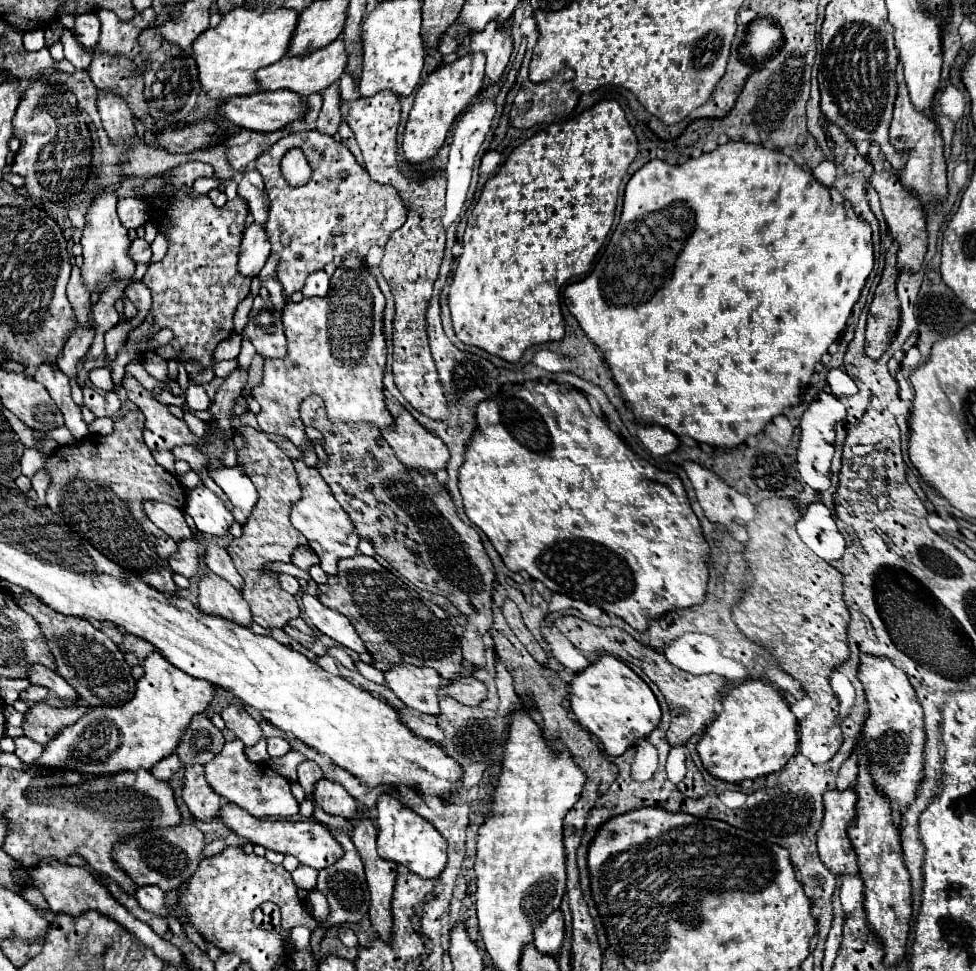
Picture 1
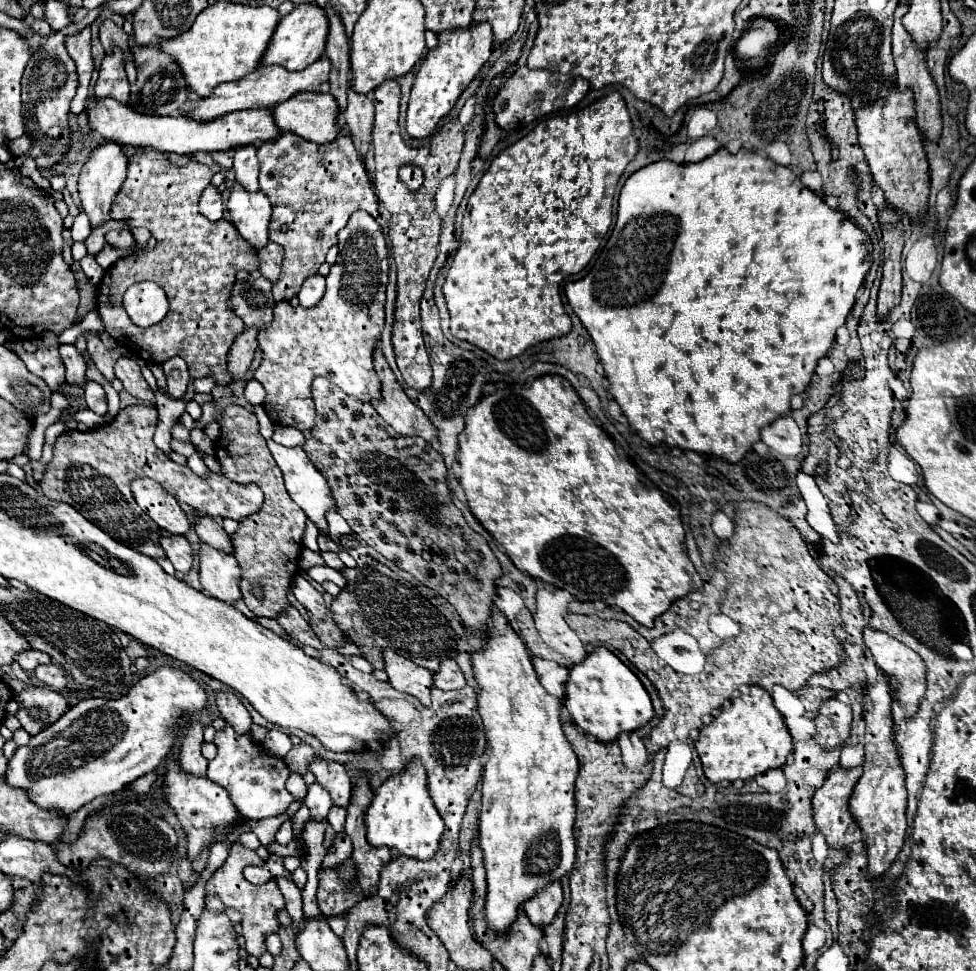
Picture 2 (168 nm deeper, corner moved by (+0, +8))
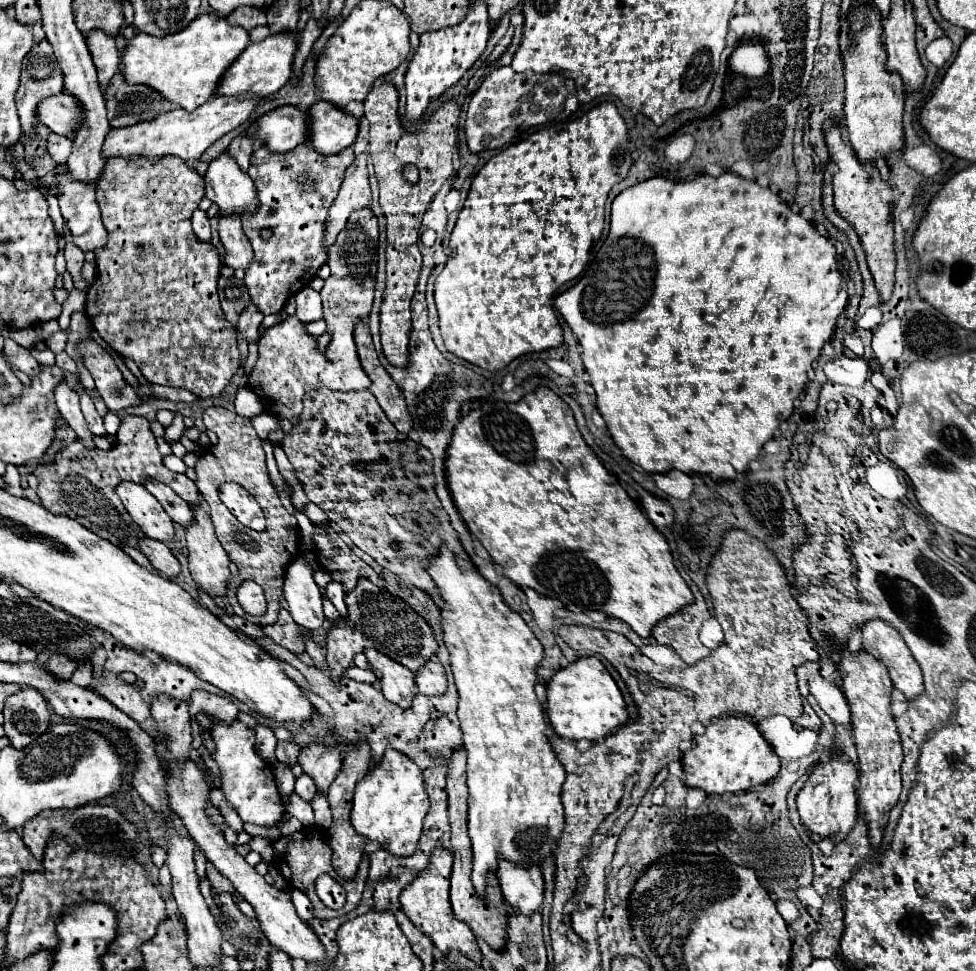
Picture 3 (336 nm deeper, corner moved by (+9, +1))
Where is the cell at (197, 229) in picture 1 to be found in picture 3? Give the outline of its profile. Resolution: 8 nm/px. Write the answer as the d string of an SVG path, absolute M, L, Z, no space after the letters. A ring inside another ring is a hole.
M111 157L105 165L105 173L101 173L101 181L97 185L97 201L103 213L103 225L109 233L109 241L105 249L97 249L97 279L91 287L87 287L87 303L85 303L85 315L89 317L91 325L95 331L107 341L111 349L115 349L121 357L133 359L141 373L145 375L147 381L159 383L159 385L171 385L171 387L181 387L197 397L217 397L223 393L223 389L229 385L231 377L239 369L239 351L237 351L237 331L233 325L229 325L221 317L221 307L219 307L219 295L217 295L217 281L221 277L221 255L213 243L199 241L193 233L191 225L191 215L199 207L199 203L205 196L205 185L203 177L191 169L183 159L179 157L159 157L159 159L147 159L147 157Z

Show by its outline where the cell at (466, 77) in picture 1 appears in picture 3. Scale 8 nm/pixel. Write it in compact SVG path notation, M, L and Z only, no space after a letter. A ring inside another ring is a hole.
M471 5L469 15L457 23L455 27L445 27L439 31L423 33L421 45L415 51L409 69L405 73L405 87L407 87L407 103L405 103L405 117L409 121L419 121L429 105L439 99L447 89L451 89L467 69L483 55L487 39L489 39L489 17L485 5Z

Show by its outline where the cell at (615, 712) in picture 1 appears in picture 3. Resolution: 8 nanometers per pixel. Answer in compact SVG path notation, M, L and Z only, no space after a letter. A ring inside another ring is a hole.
M583 657L559 669L547 683L549 721L557 735L573 741L601 741L629 723L627 705L611 673L597 657Z

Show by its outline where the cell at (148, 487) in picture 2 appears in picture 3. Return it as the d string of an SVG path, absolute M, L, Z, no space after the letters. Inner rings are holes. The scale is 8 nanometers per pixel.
M123 481L117 485L117 495L123 501L127 513L141 527L149 539L169 541L175 535L173 519L167 515L163 505L141 483Z

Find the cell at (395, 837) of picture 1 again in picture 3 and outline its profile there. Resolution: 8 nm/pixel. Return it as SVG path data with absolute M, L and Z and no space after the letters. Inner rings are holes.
M387 749L383 761L373 767L363 781L357 783L351 809L351 825L359 835L377 841L391 855L407 857L417 851L427 811L429 797L421 769L417 769L417 765L403 753Z

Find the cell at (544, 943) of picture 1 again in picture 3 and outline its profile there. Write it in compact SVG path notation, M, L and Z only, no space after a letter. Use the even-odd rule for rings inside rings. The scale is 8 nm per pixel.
M501 861L501 873L497 873L505 901L515 913L531 917L543 905L545 881L541 869L517 869L509 861Z

